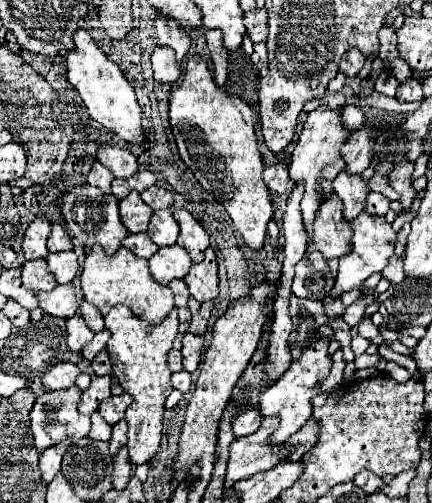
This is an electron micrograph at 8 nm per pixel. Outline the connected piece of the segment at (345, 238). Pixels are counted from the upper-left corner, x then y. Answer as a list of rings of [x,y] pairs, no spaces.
[[[336,194],[324,196],[320,208],[316,210],[314,234],[310,238],[308,250],[322,252],[328,260],[340,258],[350,252],[352,228],[342,214],[342,200]]]

